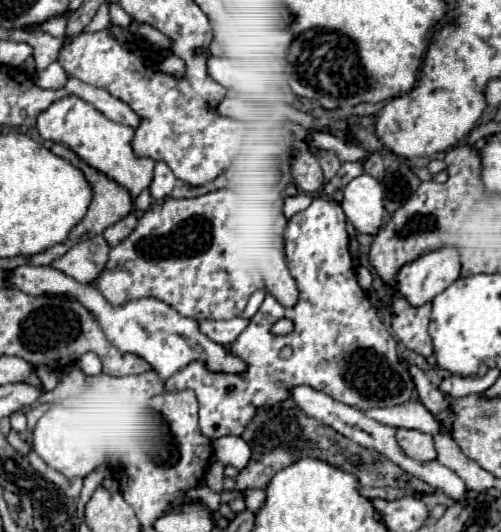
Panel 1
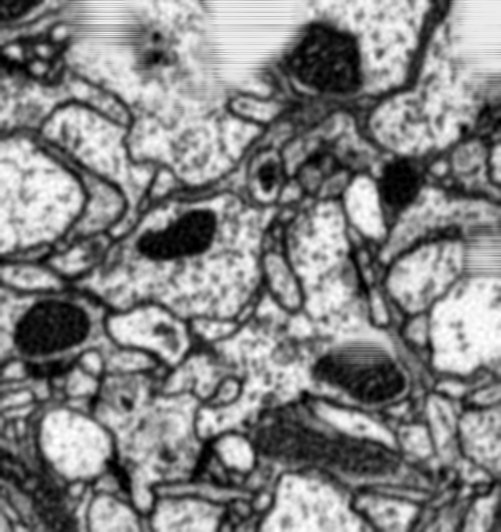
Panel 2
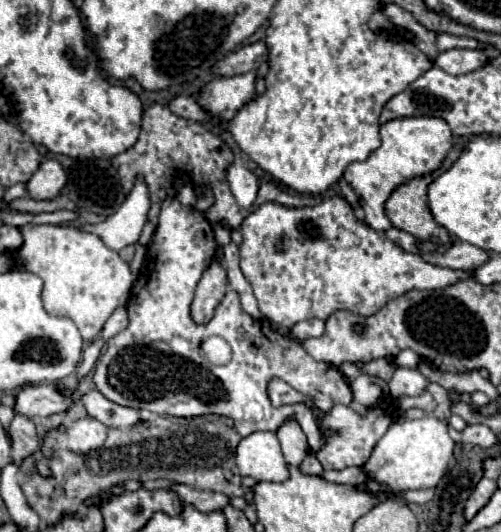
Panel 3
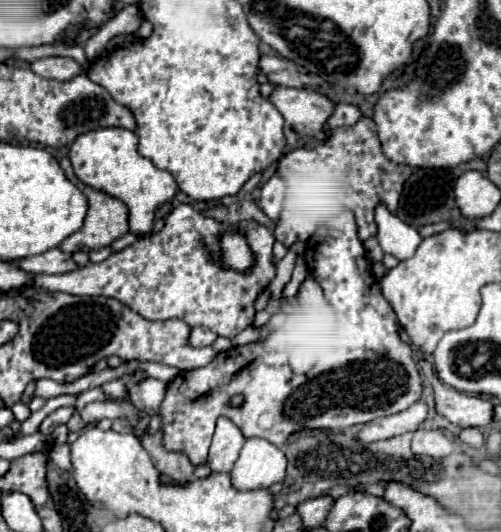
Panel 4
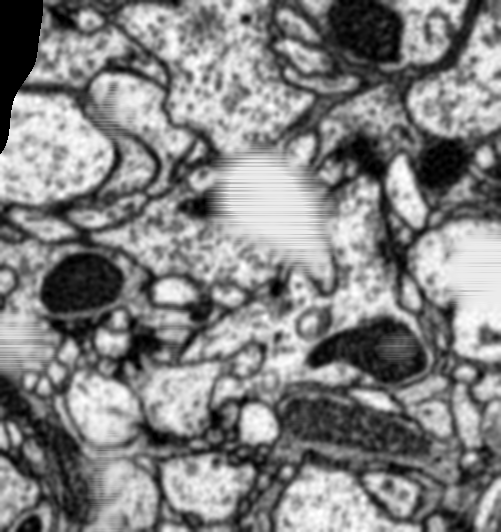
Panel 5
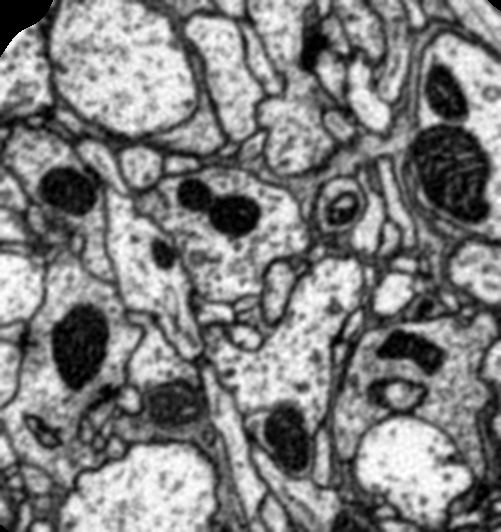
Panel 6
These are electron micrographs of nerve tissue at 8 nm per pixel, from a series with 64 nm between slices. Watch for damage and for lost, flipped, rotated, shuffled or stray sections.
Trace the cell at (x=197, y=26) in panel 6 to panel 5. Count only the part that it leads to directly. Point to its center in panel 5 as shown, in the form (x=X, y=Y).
(x=135, y=104)

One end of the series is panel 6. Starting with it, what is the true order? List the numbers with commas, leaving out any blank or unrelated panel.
6, 1, 2, 5, 3, 4

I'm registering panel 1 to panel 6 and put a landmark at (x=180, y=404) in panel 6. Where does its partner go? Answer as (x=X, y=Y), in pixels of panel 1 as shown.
(x=271, y=421)

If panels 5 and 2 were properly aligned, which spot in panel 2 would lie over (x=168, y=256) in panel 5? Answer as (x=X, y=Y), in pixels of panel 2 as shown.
(x=137, y=293)

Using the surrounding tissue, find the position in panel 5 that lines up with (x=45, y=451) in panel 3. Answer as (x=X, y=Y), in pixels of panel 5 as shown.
(x=474, y=436)

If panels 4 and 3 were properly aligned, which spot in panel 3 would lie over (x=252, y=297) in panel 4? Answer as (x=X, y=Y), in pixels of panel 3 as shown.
(x=267, y=288)

